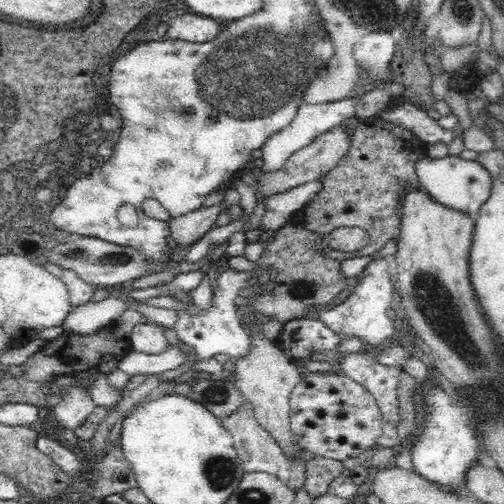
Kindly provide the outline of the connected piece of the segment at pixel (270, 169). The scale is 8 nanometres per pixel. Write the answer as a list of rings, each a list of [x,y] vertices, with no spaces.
[[[353,94],[348,98],[340,99],[331,103],[300,105],[292,122],[265,140],[265,144],[261,148],[264,153],[262,154],[264,162],[260,167],[261,174],[274,173],[278,169],[281,169],[284,166],[284,163],[288,162],[288,158],[290,158],[294,152],[298,152],[298,150],[310,146],[310,144],[312,144],[311,142],[318,135],[328,132],[331,128],[338,126],[340,122],[346,120],[346,118],[354,116],[354,99],[357,97],[357,95]]]

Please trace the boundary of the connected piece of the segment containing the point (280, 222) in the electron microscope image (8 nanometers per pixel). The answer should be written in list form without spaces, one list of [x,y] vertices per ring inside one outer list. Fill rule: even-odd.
[[[313,180],[264,198],[262,200],[264,211],[260,226],[262,225],[266,231],[280,230],[286,223],[290,222],[292,214],[296,210],[300,210],[304,204],[308,204],[318,192],[320,192],[320,181]]]

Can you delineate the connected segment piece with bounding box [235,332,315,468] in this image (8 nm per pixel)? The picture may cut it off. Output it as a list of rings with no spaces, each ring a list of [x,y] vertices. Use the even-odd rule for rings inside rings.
[[[258,332],[250,334],[250,341],[253,347],[249,354],[238,358],[235,363],[235,387],[244,395],[246,402],[252,405],[258,425],[278,442],[278,446],[285,451],[286,458],[290,462],[301,462],[302,468],[305,468],[305,464],[315,455],[304,451],[298,445],[297,435],[291,432],[289,405],[291,390],[300,382],[304,372],[296,369],[294,361],[290,361],[282,350],[274,346],[274,342],[264,340]]]

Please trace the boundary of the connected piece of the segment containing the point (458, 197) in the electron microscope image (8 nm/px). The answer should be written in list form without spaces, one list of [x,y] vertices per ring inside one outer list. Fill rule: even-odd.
[[[447,155],[438,159],[422,158],[420,162],[416,162],[416,172],[419,184],[430,199],[468,215],[474,222],[493,187],[493,176],[478,161],[461,160],[459,157],[452,158]]]

